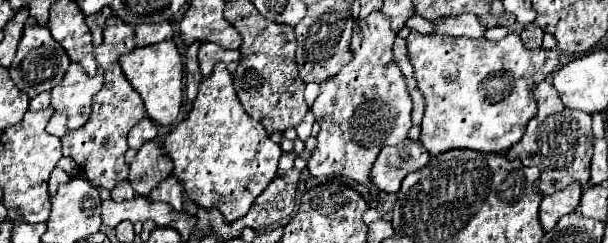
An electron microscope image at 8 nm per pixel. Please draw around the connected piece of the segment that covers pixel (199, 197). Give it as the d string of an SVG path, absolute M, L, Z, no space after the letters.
M217 64L213 74L209 78L205 78L199 86L199 94L197 100L193 104L191 114L177 124L177 128L167 136L165 140L165 152L167 156L173 160L175 164L175 176L181 180L187 196L203 208L217 208L227 224L243 218L253 200L271 184L271 180L277 174L277 166L279 166L279 158L281 158L281 146L275 144L269 134L265 132L265 128L261 124L257 124L251 116L247 116L247 112L241 108L241 102L235 94L233 88L233 80L231 74L227 72L225 64Z

